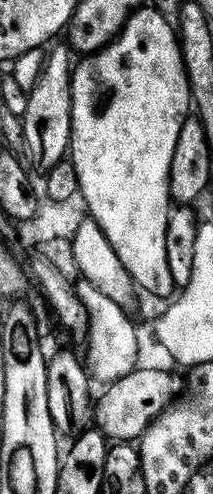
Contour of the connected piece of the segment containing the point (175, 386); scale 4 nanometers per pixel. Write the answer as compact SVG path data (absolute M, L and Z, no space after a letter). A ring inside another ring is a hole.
M138 367L122 381L108 386L105 398L99 401L100 430L117 443L137 443L141 436L171 409L172 402L181 393L181 381L165 369Z

